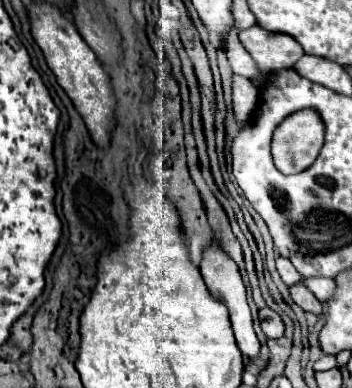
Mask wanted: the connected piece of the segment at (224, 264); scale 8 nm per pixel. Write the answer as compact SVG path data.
M206 248L202 252L202 260L200 260L200 272L204 276L204 282L208 284L210 292L214 298L222 300L230 312L230 322L232 322L232 328L234 328L234 336L236 336L236 342L238 342L238 348L244 356L248 358L254 358L258 356L260 352L260 342L256 338L256 332L252 328L252 316L250 316L250 308L248 308L248 302L246 302L246 288L244 288L244 282L242 282L242 276L240 276L240 270L236 266L236 262L222 250L222 248Z

